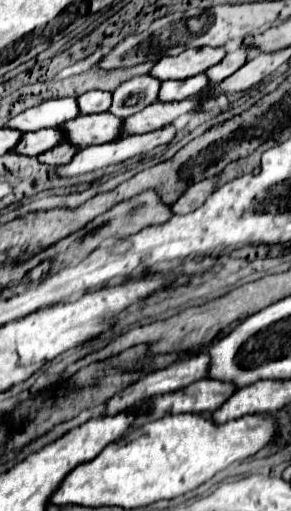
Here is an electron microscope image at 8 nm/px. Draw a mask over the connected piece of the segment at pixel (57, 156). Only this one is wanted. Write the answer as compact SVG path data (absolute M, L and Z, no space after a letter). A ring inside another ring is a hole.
M64 141L62 145L56 145L54 149L50 149L50 151L46 151L46 153L42 153L42 155L38 155L38 161L40 163L48 163L48 165L66 165L72 157L74 157L74 153L78 153L78 149L80 147L76 147L76 145L72 145L70 141Z

